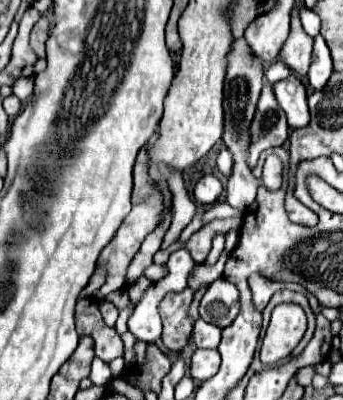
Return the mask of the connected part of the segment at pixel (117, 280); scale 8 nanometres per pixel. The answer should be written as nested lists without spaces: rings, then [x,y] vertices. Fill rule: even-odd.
[[[142,147],[140,153],[138,153],[138,159],[136,159],[136,165],[134,165],[134,189],[132,189],[132,211],[130,215],[122,221],[120,229],[116,231],[114,239],[106,245],[108,249],[108,261],[106,261],[106,267],[108,267],[108,273],[106,273],[106,281],[104,285],[94,291],[94,299],[104,299],[108,293],[112,291],[118,291],[122,287],[126,287],[126,271],[128,271],[128,265],[130,261],[134,259],[134,255],[138,253],[144,237],[156,229],[156,225],[160,223],[160,215],[164,211],[164,197],[162,197],[162,191],[160,187],[152,181],[150,173],[148,173],[148,149]]]

